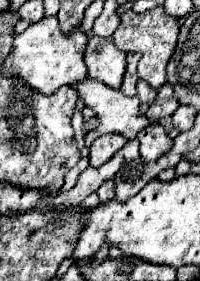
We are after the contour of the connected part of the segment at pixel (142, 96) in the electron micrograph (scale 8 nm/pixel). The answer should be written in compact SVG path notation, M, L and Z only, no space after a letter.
M143 80L137 82L137 98L141 100L141 108L143 108L143 112L151 106L151 102L155 100L155 96L157 96L157 92L155 92L153 88L149 88L147 82L143 82Z

